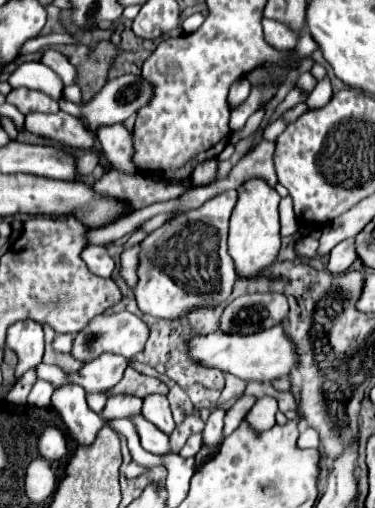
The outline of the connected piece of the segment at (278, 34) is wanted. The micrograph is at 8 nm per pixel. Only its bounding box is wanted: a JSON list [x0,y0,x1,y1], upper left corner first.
[264,20,300,48]

